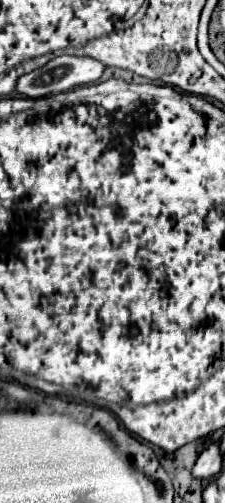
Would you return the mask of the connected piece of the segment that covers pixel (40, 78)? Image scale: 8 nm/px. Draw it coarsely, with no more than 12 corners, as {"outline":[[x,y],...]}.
{"outline":[[59,56],[17,82],[29,98],[97,82],[105,64]]}

